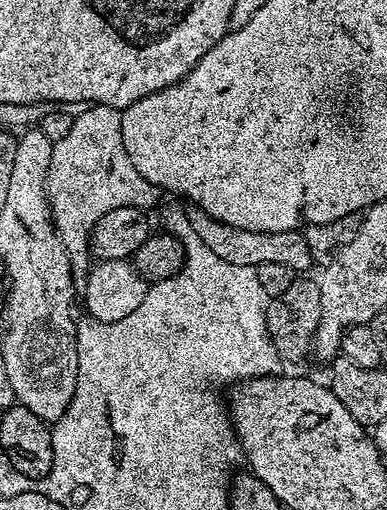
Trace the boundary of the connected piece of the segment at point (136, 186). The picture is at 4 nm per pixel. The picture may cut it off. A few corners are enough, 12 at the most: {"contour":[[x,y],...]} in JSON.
{"contour":[[87,109],[54,157],[74,221],[152,201],[122,113]]}

